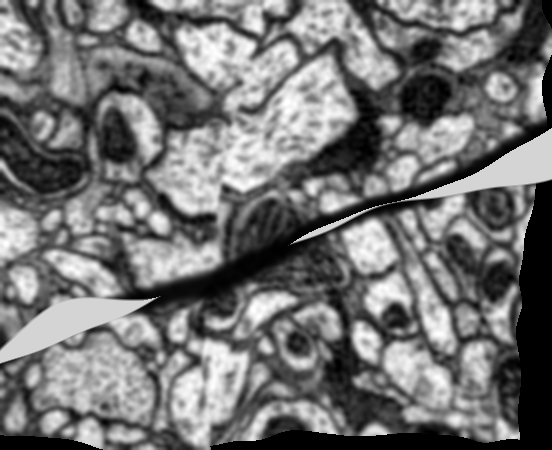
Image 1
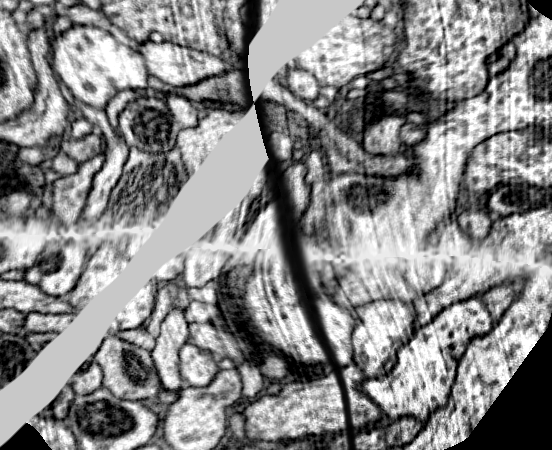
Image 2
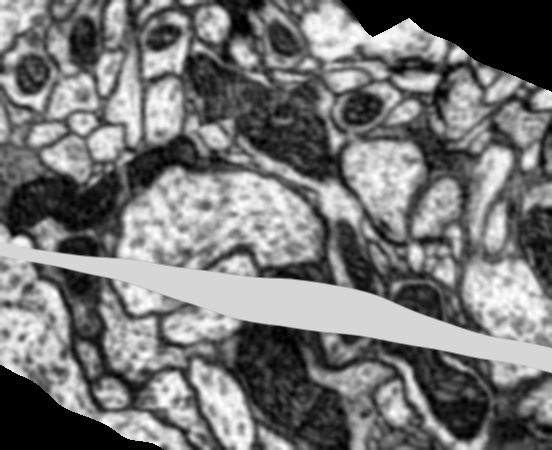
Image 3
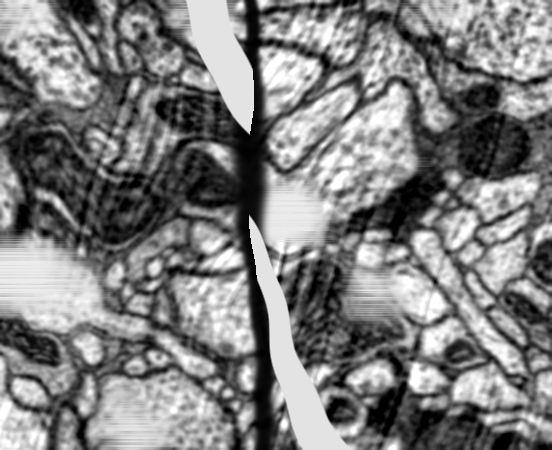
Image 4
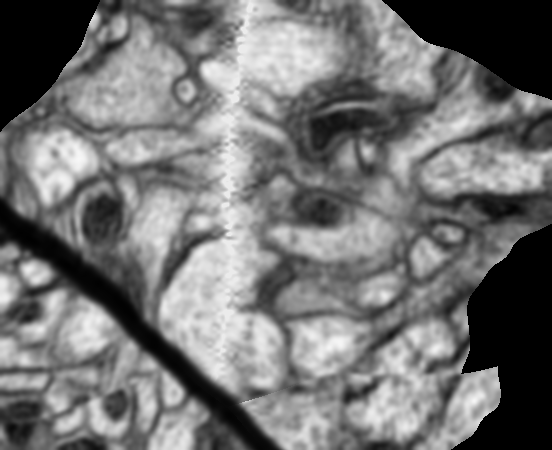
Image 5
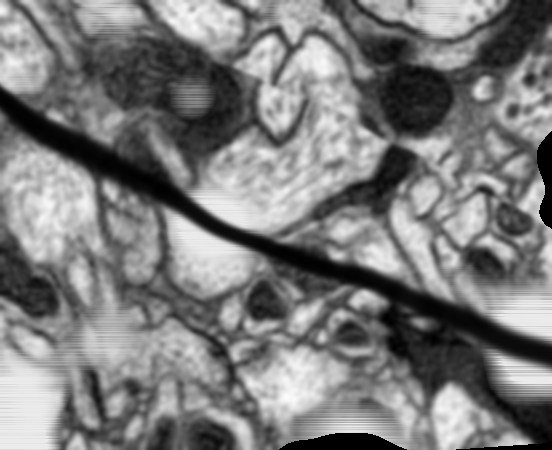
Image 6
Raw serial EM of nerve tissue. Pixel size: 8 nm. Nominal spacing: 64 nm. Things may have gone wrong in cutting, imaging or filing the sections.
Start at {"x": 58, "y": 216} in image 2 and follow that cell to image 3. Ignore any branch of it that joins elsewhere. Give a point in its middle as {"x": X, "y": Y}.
{"x": 240, "y": 49}

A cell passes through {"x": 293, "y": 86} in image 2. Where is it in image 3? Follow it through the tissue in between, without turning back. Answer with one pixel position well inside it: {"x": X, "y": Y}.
{"x": 445, "y": 273}

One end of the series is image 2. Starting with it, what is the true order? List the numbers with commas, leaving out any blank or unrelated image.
2, 5, 1, 4, 6, 3

